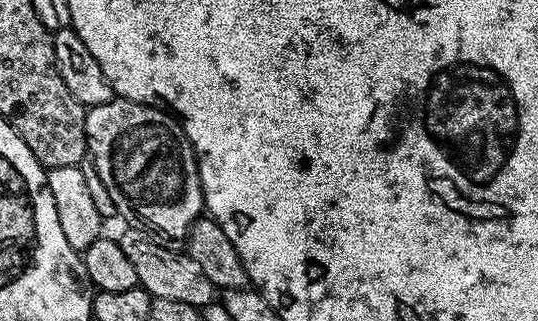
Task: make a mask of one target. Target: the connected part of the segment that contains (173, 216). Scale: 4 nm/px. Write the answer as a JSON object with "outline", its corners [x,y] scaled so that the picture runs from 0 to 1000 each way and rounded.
{"outline":[[[212,308],[204,321],[169,330],[158,349],[156,380],[164,489],[175,508],[190,570],[197,570],[204,620],[212,620],[221,685],[230,685],[232,704],[262,713],[270,738],[281,738],[301,763],[327,769],[333,751],[335,760],[348,754],[357,698],[381,660],[379,586],[372,567],[364,477],[333,374],[284,327]]]}

